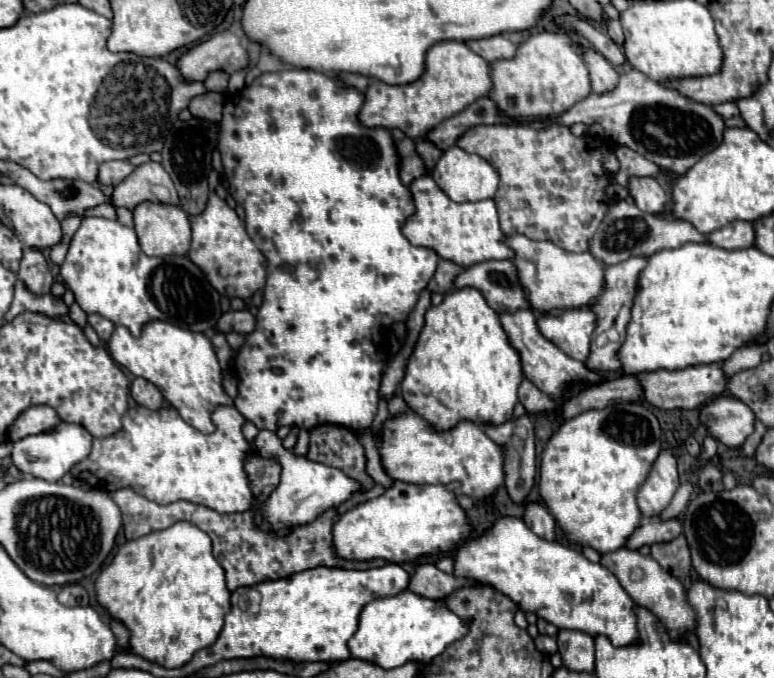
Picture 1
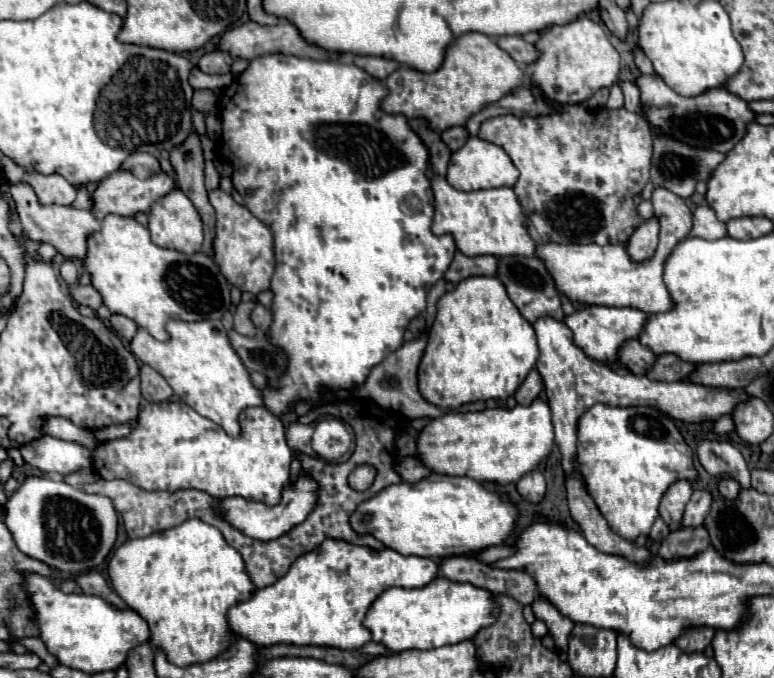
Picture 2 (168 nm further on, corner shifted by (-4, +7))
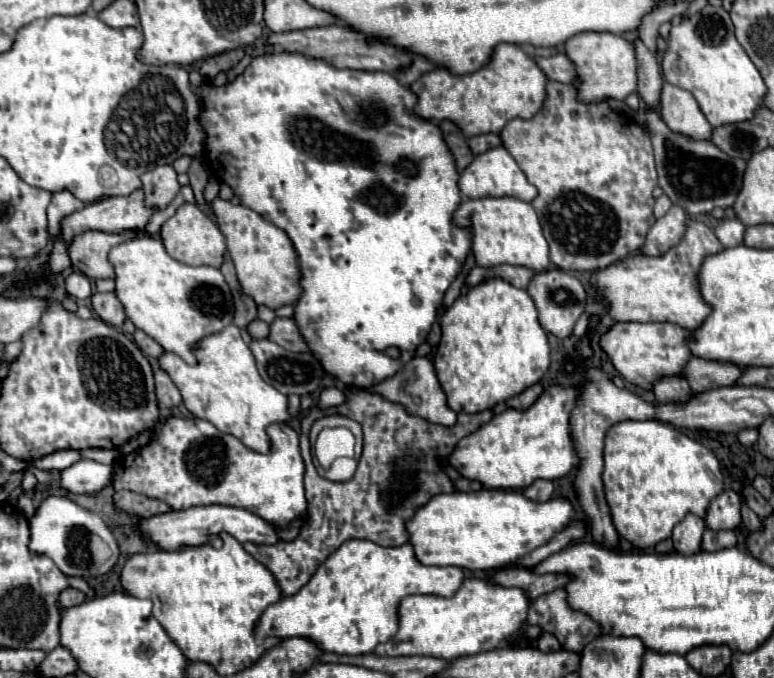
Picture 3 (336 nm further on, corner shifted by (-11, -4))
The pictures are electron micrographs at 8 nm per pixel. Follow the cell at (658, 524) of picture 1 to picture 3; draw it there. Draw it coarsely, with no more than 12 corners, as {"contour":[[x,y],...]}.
{"contour":[[724,491],[704,515],[706,529],[740,525],[740,495]]}

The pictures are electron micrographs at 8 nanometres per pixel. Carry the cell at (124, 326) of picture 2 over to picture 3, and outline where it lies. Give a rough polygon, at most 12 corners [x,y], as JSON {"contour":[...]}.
{"contour":[[140,329],[134,341],[146,357],[160,357],[162,347]]}

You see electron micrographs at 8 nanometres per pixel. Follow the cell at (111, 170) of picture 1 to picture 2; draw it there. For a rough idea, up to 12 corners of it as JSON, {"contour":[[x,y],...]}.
{"contour":[[145,152],[131,154],[123,170],[137,178],[161,172],[159,160]]}

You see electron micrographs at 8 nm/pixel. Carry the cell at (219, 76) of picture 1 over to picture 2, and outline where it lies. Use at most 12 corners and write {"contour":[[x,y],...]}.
{"contour":[[229,52],[203,54],[197,66],[205,74],[227,74],[233,58]]}

